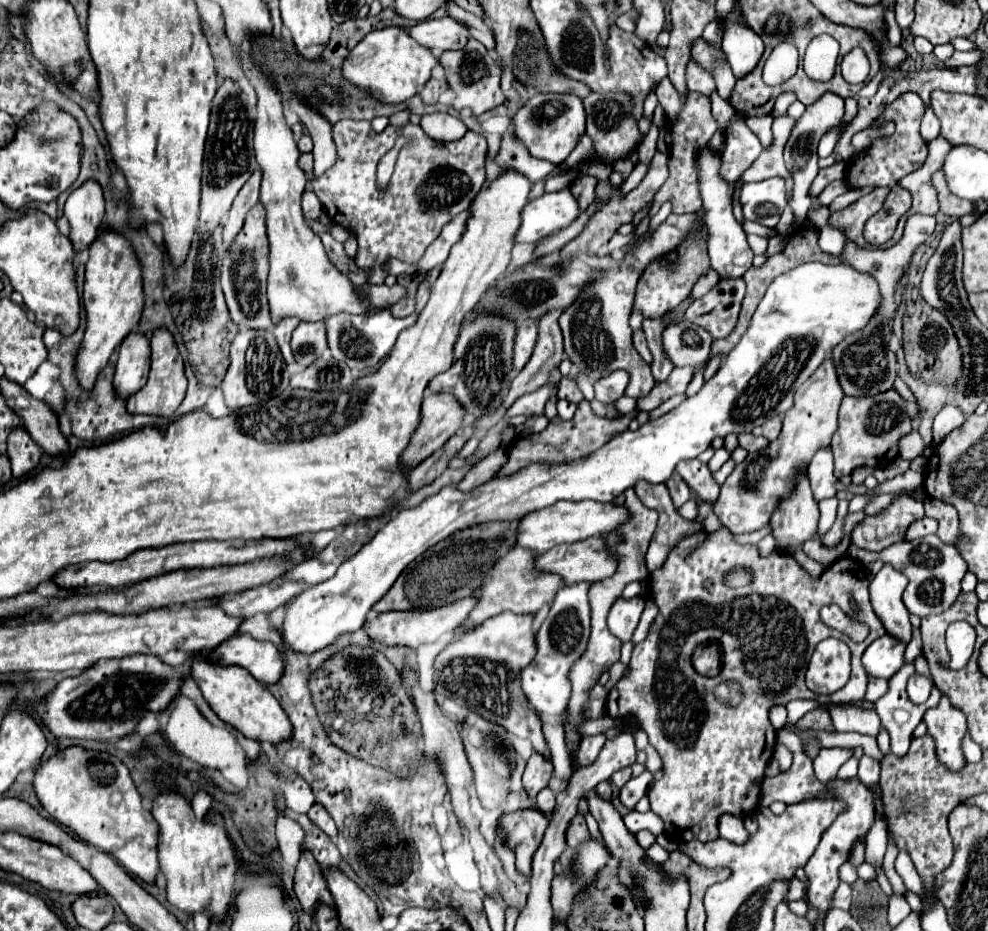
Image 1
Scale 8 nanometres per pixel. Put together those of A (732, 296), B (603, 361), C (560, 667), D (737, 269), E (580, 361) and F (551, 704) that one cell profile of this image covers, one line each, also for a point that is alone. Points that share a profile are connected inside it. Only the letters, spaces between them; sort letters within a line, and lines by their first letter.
A
B E
C F
D

